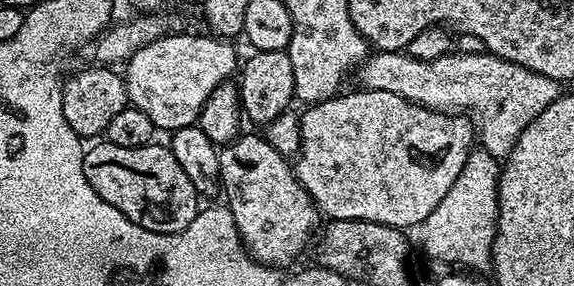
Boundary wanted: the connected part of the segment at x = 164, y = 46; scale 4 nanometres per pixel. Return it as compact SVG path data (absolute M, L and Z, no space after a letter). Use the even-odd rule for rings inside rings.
M187 33L171 36L161 36L141 47L125 62L127 73L122 74L128 102L134 108L145 111L159 131L174 131L196 124L214 89L223 82L230 82L237 73L235 49L231 46L234 44L230 40L214 35L190 37Z

